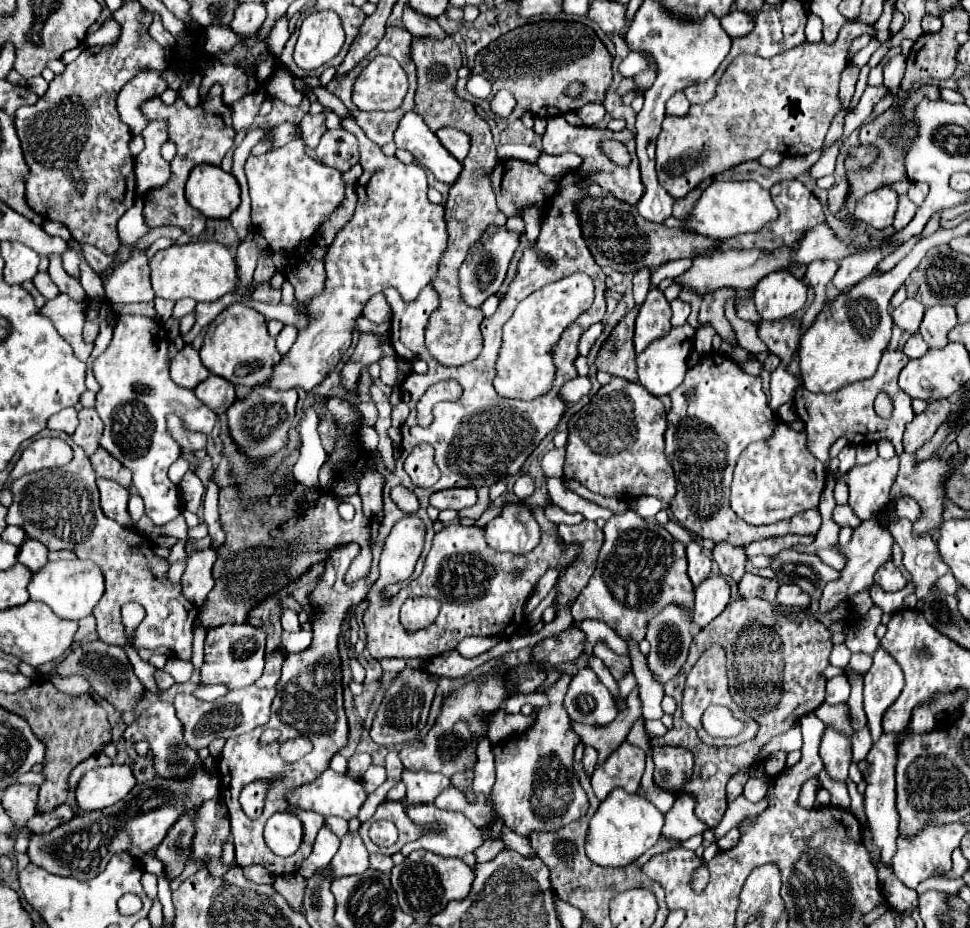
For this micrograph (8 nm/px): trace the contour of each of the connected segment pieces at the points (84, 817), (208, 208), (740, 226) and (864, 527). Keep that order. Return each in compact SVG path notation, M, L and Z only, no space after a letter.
M155 777L135 785L119 803L113 803L101 811L79 813L49 833L33 835L27 855L31 863L53 875L89 881L99 875L107 867L109 859L117 853L129 853L135 859L151 853L153 847L157 847L157 843L161 843L165 837L165 831L175 823L177 815L185 811L185 803L189 803L189 791L185 791L185 783L177 783L177 779Z
M197 165L185 187L185 195L191 207L201 211L205 217L227 219L239 205L239 183L237 179L217 165Z
M713 181L711 187L707 187L701 195L701 199L695 203L691 213L685 219L675 219L670 216L665 225L667 227L683 227L691 229L699 235L711 237L715 241L723 241L741 233L759 231L765 223L777 219L777 209L771 201L771 195L767 189L763 189L759 183L753 181Z
M871 519L871 521L863 521L863 523L853 531L851 543L849 543L847 547L835 545L835 549L839 549L839 551L843 551L843 553L847 555L847 567L841 571L841 579L839 579L839 581L829 583L829 585L823 589L821 611L827 611L827 609L835 607L839 601L849 599L849 595L867 589L867 587L873 583L873 575L877 573L877 569L879 569L881 565L885 565L885 563L893 557L893 543L895 543L895 541L893 541L889 529L887 529L887 527L881 527L875 519Z

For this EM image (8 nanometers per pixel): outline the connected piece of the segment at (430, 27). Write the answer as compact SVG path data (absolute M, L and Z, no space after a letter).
M405 5L405 11L403 11L403 25L415 37L423 37L423 35L431 35L437 39L445 37L445 31L437 25L437 21L433 17L425 17L425 15L413 11L409 5Z

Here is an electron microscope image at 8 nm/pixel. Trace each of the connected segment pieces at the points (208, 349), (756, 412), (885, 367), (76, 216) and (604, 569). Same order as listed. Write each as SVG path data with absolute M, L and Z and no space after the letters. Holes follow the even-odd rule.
M241 303L229 305L215 317L213 323L209 323L199 355L203 365L211 373L225 377L233 385L245 385L245 387L255 387L265 383L275 363L281 359L275 347L275 339L267 333L265 317L261 317L257 311Z
M713 351L703 355L699 363L687 371L681 387L671 393L671 403L673 407L667 413L669 425L665 431L665 451L677 479L677 493L669 507L675 521L701 539L711 539L717 543L723 541L741 549L757 539L787 535L791 529L819 529L819 509L797 513L791 521L757 527L737 517L729 505L729 487L739 455L749 443L769 439L773 435L773 427L777 425L759 377L747 375L737 369L729 357ZM689 389L695 389L693 399L687 399Z
M885 351L879 363L877 373L867 379L867 381L857 381L853 385L843 387L843 391L837 393L809 393L803 387L797 391L797 397L793 401L795 411L799 413L799 417L805 423L805 431L807 431L807 447L811 451L811 455L815 459L819 459L825 467L825 473L829 473L829 449L831 445L839 439L839 437L847 437L847 441L851 443L863 443L863 441L879 441L879 439L889 439L895 445L895 451L901 453L901 437L905 431L905 425L915 417L913 409L911 409L911 397L905 395L905 391L901 391L901 387L897 385L897 377L901 373L901 369L909 363L909 357L903 355L901 351ZM885 392L895 392L893 413L889 419L881 419L875 409L873 403L877 399L877 395Z
M125 1L121 9L113 13L117 21L123 25L121 39L113 45L91 47L85 49L73 63L67 65L63 75L57 75L49 89L35 105L17 109L17 135L21 141L21 149L25 161L29 165L29 175L25 177L27 185L27 205L41 215L43 219L57 221L71 231L71 237L93 245L107 255L113 255L119 249L117 221L135 201L135 173L133 173L133 155L129 153L131 131L119 121L115 99L117 91L137 75L137 71L149 69L167 69L167 49L163 49L157 41L147 35L147 27L151 25L151 13L141 13L139 1ZM75 171L81 171L81 177L75 179Z
M627 511L611 517L603 527L603 533L605 533L605 543L601 547L593 579L589 581L585 591L581 591L581 595L575 599L571 607L571 615L575 623L581 623L585 619L599 619L607 623L625 643L629 641L641 643L647 635L649 621L669 603L679 605L689 613L693 611L693 583L687 575L685 545L681 541L677 541L669 531L661 529L657 521L643 519L635 511Z

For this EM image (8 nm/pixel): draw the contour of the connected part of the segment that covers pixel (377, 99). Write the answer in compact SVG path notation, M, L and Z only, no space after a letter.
M387 55L375 57L357 77L353 103L363 111L397 109L407 93L407 75L401 65Z

